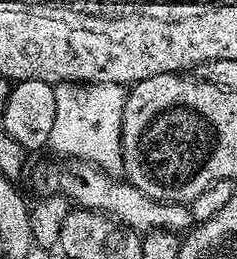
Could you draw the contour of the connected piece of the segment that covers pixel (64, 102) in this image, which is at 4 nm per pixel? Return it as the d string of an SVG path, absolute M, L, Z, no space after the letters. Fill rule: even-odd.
M57 82L54 93L54 122L48 145L66 159L81 160L110 174L123 170L121 151L122 111L127 90L116 83Z

